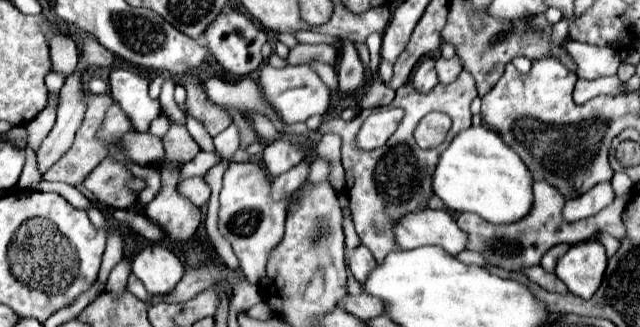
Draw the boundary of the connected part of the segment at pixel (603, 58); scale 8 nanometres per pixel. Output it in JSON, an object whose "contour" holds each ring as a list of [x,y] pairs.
{"contour":[[[569,41],[565,45],[565,51],[575,61],[577,77],[581,79],[597,79],[597,77],[613,75],[615,71],[613,63],[621,65],[619,51],[613,47],[591,47],[587,43]]]}

